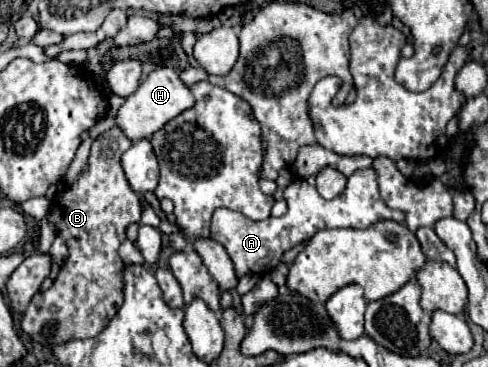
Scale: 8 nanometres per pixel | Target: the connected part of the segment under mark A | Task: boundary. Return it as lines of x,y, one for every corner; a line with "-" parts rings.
359,169
353,175
347,177
347,187
345,191
331,199
325,201
315,185
309,185
307,179
295,179
295,183
285,187
285,201
287,201
287,213
283,217
269,217
263,221
251,221
239,211
231,211
225,207
219,207
213,217
211,217
211,237
217,239
227,255
231,257
235,265
235,275
265,275
273,267
279,265
281,255
301,243
305,237
315,235
321,229
327,227
353,227
353,229
365,229
377,221
383,219
393,219
397,223
405,221
405,215
401,211
389,209
383,199
379,197
379,185
377,185
377,175
373,169

